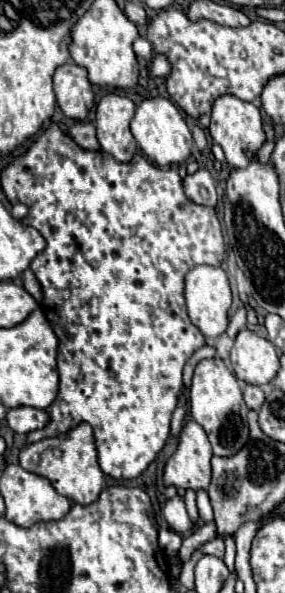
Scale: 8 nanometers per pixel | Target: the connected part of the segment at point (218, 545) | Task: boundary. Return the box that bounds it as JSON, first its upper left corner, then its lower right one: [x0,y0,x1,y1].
[201,537,225,559]

